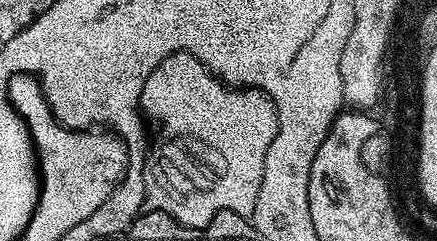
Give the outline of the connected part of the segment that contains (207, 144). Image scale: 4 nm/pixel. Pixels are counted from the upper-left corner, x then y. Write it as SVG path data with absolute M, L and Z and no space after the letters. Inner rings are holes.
M173 51L159 67L157 71L149 77L149 83L143 87L143 105L141 109L147 109L147 113L151 115L153 123L155 123L155 131L157 131L157 143L155 143L155 153L153 157L149 159L149 167L147 167L147 187L149 187L149 203L147 203L147 209L153 209L153 207L163 207L163 209L169 209L173 213L177 213L177 217L185 223L191 223L191 225L203 225L211 213L217 209L217 207L231 207L231 209L241 209L241 217L245 219L257 219L257 210L260 205L261 190L264 188L264 171L269 159L270 149L273 149L273 144L276 142L276 136L280 134L280 129L283 127L281 122L280 102L277 101L265 101L261 95L257 95L255 91L251 93L245 93L241 89L241 85L235 85L235 83L229 83L228 81L215 81L211 75L209 75L209 69L207 65L203 63L197 63L193 55L181 55L177 51Z

